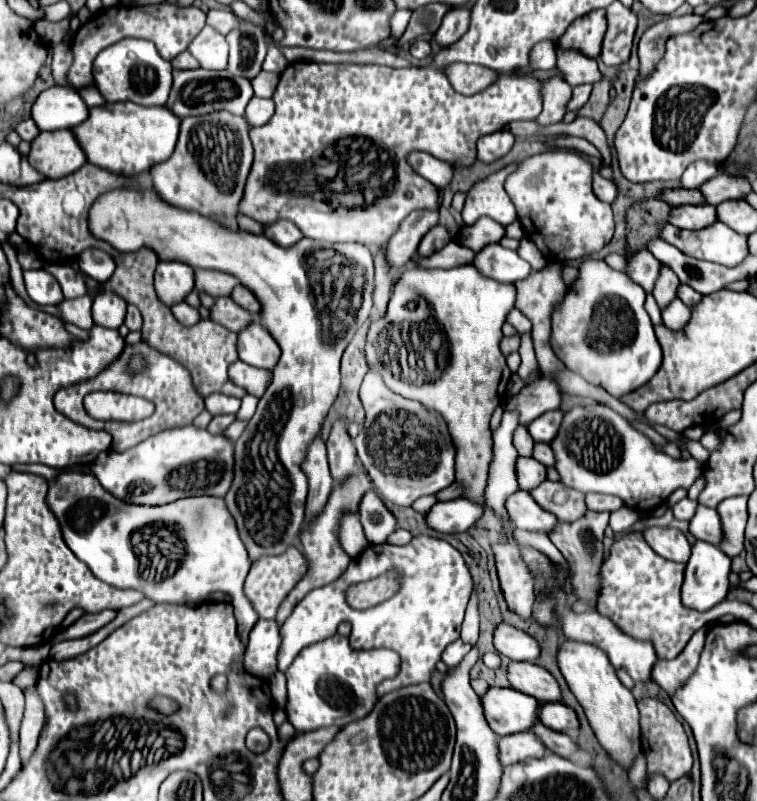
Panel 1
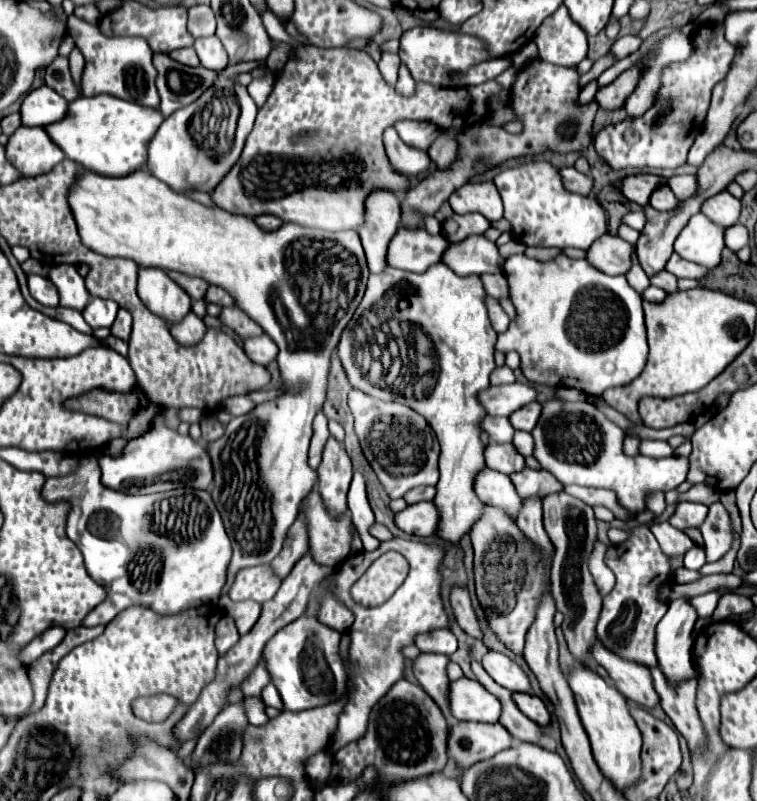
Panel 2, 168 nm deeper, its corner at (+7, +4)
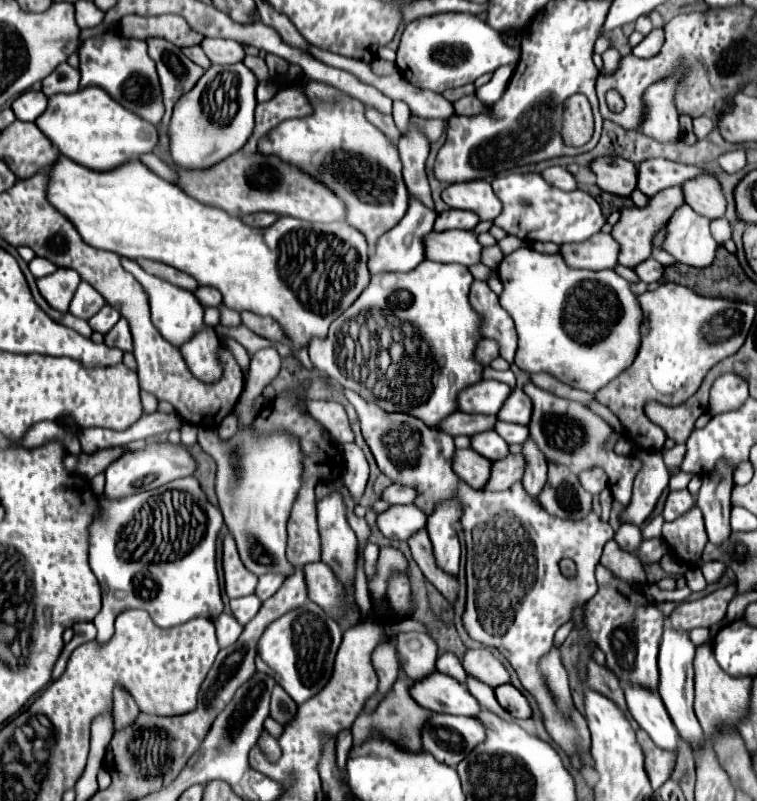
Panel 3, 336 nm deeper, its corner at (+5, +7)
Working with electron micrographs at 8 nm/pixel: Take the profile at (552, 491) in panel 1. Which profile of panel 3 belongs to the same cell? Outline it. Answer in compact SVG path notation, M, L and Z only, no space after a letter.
M506 455L502 459L492 461L490 469L490 479L482 487L484 491L504 491L514 481L520 481L524 473L524 457L522 455Z

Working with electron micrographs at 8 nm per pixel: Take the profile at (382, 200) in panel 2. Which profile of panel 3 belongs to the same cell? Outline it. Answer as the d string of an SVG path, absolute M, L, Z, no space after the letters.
M306 79L302 91L306 91L306 97L310 99L314 113L302 119L286 119L278 127L270 129L270 133L266 133L258 141L258 151L262 155L276 155L282 161L290 163L292 167L302 169L302 173L314 177L318 183L328 187L336 197L340 197L342 203L346 205L346 221L360 233L364 233L370 249L374 249L374 241L382 233L392 229L408 209L408 191L402 179L402 163L398 157L398 149L380 129L366 121L364 105L358 99L334 89L332 85L312 79Z

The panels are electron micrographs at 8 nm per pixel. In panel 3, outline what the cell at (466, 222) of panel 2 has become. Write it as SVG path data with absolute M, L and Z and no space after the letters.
M448 209L436 217L434 231L448 231L448 229L472 229L478 223L478 215L470 211Z

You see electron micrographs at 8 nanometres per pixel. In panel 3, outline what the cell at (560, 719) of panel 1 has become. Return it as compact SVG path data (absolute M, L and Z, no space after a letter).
M510 683L494 687L496 701L514 717L514 719L530 719L530 705L526 697Z

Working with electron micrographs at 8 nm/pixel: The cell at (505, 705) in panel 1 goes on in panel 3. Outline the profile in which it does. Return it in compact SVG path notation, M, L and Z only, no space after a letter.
M432 671L426 679L414 681L410 695L418 701L418 705L436 713L476 717L480 711L478 701L470 695L466 685L440 671Z

